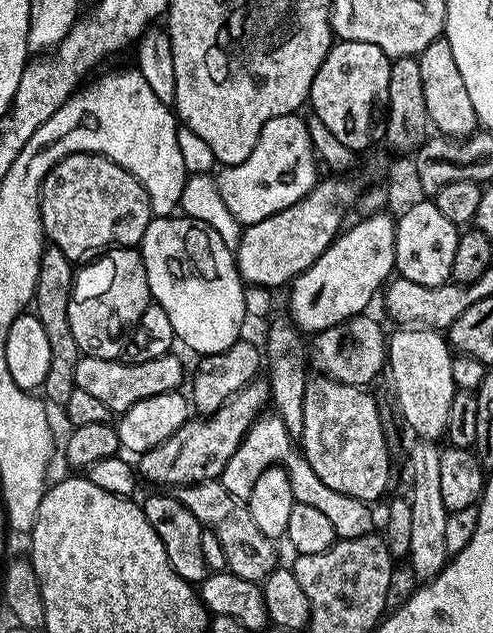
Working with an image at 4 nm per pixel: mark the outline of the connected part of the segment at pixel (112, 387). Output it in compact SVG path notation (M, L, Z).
M171 352L156 360L132 362L129 360L107 360L104 358L79 357L76 364L75 387L84 389L93 398L100 400L115 415L122 415L125 410L132 408L140 400L148 400L148 396L173 394L185 376L186 370L182 362Z

